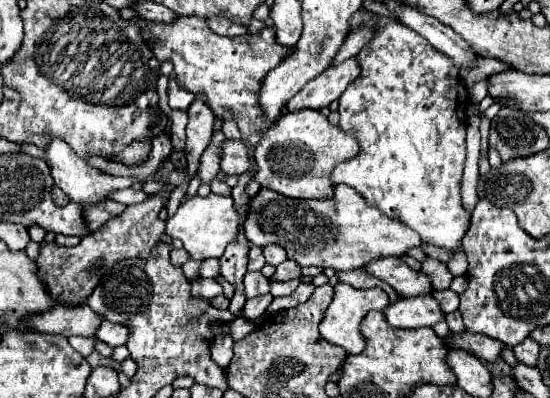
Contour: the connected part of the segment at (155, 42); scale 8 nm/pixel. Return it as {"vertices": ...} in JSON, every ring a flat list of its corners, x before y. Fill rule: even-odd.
{"vertices":[[144,18,128,20,140,28,144,42,154,52,156,60,162,64,170,60,174,64,174,74,178,86,190,90,196,96,206,96,208,106,218,118,232,118,242,136,248,138,252,152,260,142,268,126,260,126,260,106,256,106,256,90,260,88,260,78,272,66,290,52,276,44,276,30,262,28,258,34,244,34,236,38,226,38,214,34,204,18,176,18,174,22,150,22],[280,48,280,50,276,50]]}

